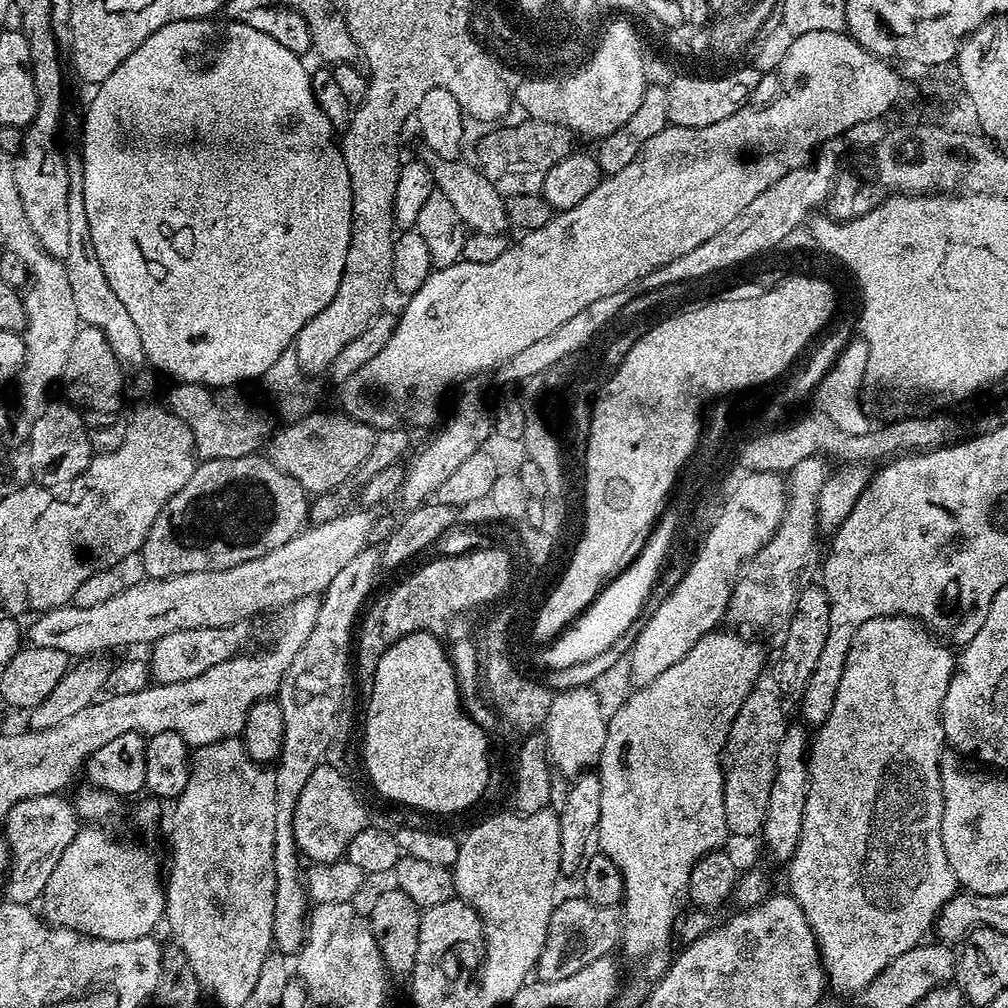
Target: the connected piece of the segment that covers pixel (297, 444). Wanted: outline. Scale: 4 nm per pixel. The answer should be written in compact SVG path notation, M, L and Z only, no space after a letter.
M317 410L306 418L285 423L280 426L284 428L271 433L266 444L266 459L308 494L334 492L344 486L340 484L347 485L358 466L362 466L366 454L370 454L375 436L371 424L353 420L340 410L324 411Z

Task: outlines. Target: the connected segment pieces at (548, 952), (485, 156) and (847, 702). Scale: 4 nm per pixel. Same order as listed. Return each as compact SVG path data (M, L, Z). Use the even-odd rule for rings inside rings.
M579 895L569 900L561 899L554 914L550 914L550 930L546 934L546 946L534 969L535 979L557 980L578 974L584 966L590 966L598 958L615 953L622 940L622 916L616 908L600 908Z
M534 119L508 122L503 126L493 127L475 141L474 160L480 172L490 182L490 186L494 186L494 190L498 190L504 197L514 194L537 194L551 168L558 166L562 158L572 155L572 140L574 141L572 131L567 126L558 126L554 122Z
M879 616L870 622L862 622L862 626L858 626L858 630L850 642L850 650L846 654L846 662L842 670L842 682L838 682L838 694L834 694L834 707L830 709L830 718L826 718L826 722L815 729L814 735L810 740L808 750L808 793L806 794L806 810L802 814L802 838L798 842L798 850L794 850L791 860L786 865L786 871L788 871L787 891L796 899L798 906L802 906L802 910L806 914L806 922L810 922L810 926L814 930L816 946L820 949L820 958L824 962L826 980L830 985L831 991L833 988L834 991L841 992L844 996L850 995L851 992L852 995L860 993L866 986L870 986L870 982L874 978L878 978L878 974L882 974L882 970L886 965L897 960L902 954L906 954L906 950L917 947L927 937L924 935L927 932L929 935L933 931L936 917L939 916L941 910L946 906L946 902L950 902L950 898L957 895L958 892L954 870L950 870L950 858L946 858L946 846L942 846L942 810L944 809L944 799L942 798L942 778L940 777L940 756L946 750L944 727L940 721L940 707L946 698L946 690L952 681L952 673L958 667L958 660L954 652L952 656L951 650L946 645L939 644L935 638L937 639L927 627L921 626L911 616Z

